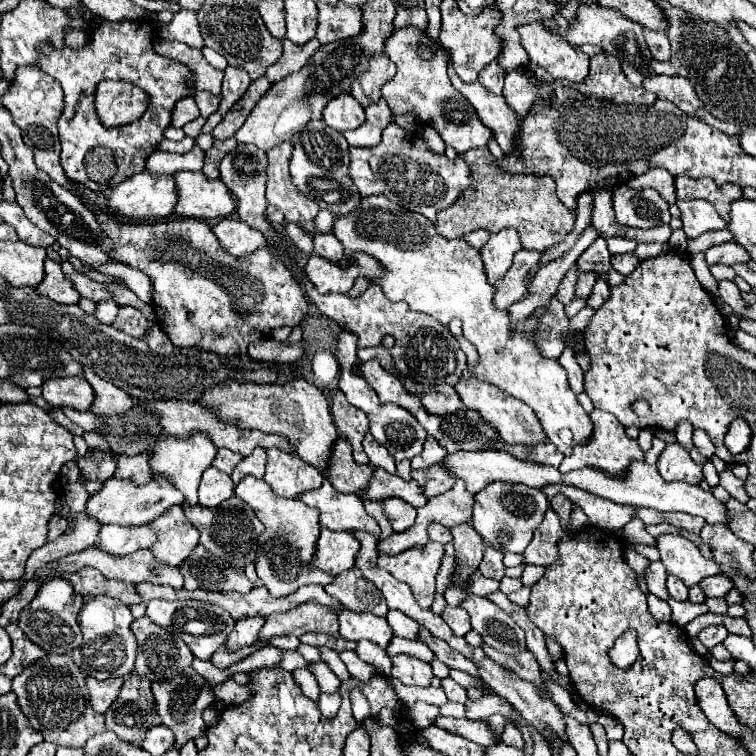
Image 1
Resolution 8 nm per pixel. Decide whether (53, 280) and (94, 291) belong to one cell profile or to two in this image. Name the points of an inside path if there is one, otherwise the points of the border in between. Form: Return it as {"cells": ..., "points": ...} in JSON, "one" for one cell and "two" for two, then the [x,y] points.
{"cells":"two","points":[[60,264],[62,271],[64,272],[64,275],[71,281],[71,284],[75,286],[77,292],[79,292],[79,294],[82,297]]}

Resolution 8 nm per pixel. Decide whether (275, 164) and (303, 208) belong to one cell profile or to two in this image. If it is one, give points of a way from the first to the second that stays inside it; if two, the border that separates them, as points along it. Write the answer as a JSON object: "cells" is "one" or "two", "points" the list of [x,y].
{"cells":"one","points":[[281,188]]}

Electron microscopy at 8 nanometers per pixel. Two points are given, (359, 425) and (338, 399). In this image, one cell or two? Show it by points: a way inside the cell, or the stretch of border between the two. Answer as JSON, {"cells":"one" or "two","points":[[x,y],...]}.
{"cells":"one","points":[[342,416]]}

